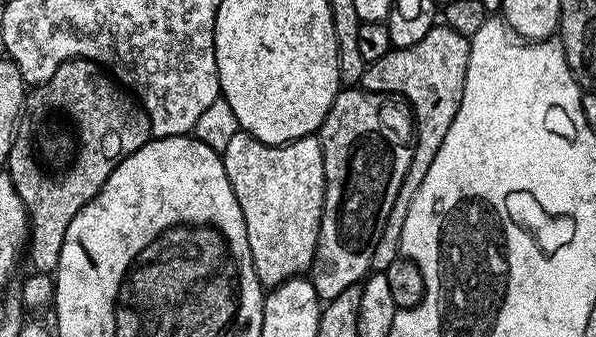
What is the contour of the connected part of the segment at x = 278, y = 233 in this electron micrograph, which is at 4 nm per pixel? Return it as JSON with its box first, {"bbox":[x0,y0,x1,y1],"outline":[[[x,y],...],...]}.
{"bbox":[222,132,323,288],"outline":[[[249,132],[233,133],[229,145],[222,151],[225,177],[233,185],[237,205],[245,217],[245,229],[249,237],[249,253],[253,257],[253,269],[264,288],[279,287],[285,281],[298,279],[310,272],[319,240],[319,222],[323,216],[323,146],[315,135],[294,139],[292,143],[262,143]]]}

